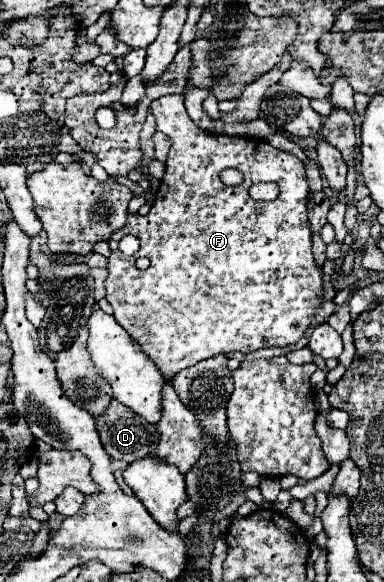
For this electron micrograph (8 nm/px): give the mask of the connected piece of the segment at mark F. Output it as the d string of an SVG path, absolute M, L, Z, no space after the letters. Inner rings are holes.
M170 94L168 98L172 98L170 102L164 104L164 96L154 100L150 110L156 118L156 126L160 132L164 132L170 140L172 140L172 148L170 148L170 154L168 154L168 160L166 160L166 174L162 178L162 184L156 192L156 200L152 204L152 210L148 216L140 216L140 214L128 214L128 222L122 230L118 230L116 234L112 234L110 238L110 248L112 248L112 256L108 260L108 278L106 278L106 300L112 304L114 308L114 318L116 322L134 338L140 342L140 346L144 348L144 352L154 360L154 364L160 368L160 372L164 376L170 376L170 374L178 374L180 370L192 366L192 364L198 364L202 360L208 360L212 356L218 356L218 354L228 354L228 352L256 352L260 348L270 348L270 346L288 346L288 344L294 344L296 340L300 340L306 330L310 328L310 322L314 318L314 312L316 308L320 308L322 304L322 298L318 298L318 294L322 292L322 268L314 266L314 256L312 256L312 232L310 232L310 222L308 222L308 216L306 216L306 204L308 204L308 182L306 182L306 170L304 170L304 164L294 156L294 154L288 154L284 150L278 150L274 146L270 146L268 142L262 142L262 140L248 140L248 138L242 138L242 136L212 136L204 130L200 130L186 114L186 108L184 104L180 102L182 100L182 94ZM224 168L238 168L242 174L244 174L244 182L240 186L224 186L222 180L220 180L220 172ZM258 182L276 182L280 186L280 194L276 200L272 202L256 202L248 196L248 188L252 184L258 184ZM126 234L132 234L140 240L140 250L132 256L126 256L120 252L118 248L118 242L122 236ZM140 256L146 256L150 260L150 266L146 270L138 270L136 268L136 260Z

